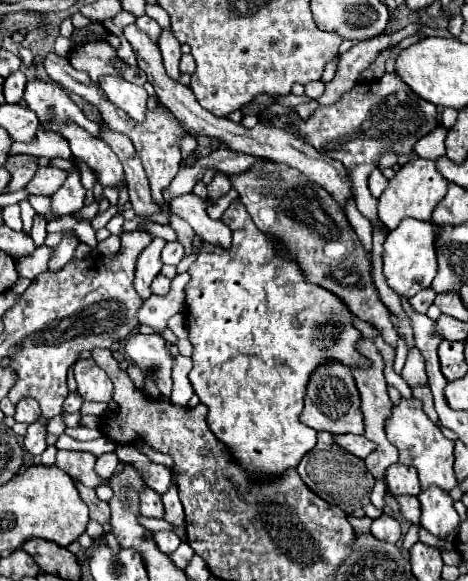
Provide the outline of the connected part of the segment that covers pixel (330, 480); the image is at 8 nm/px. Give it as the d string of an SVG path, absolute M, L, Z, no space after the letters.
M322 431L318 433L318 443L316 447L306 453L300 461L300 465L296 467L302 481L324 501L340 507L346 513L354 513L358 509L362 509L364 505L370 503L370 493L374 487L374 475L370 475L370 471L366 469L366 463L356 457L350 455L346 451L342 451L338 445L334 445L332 435Z

